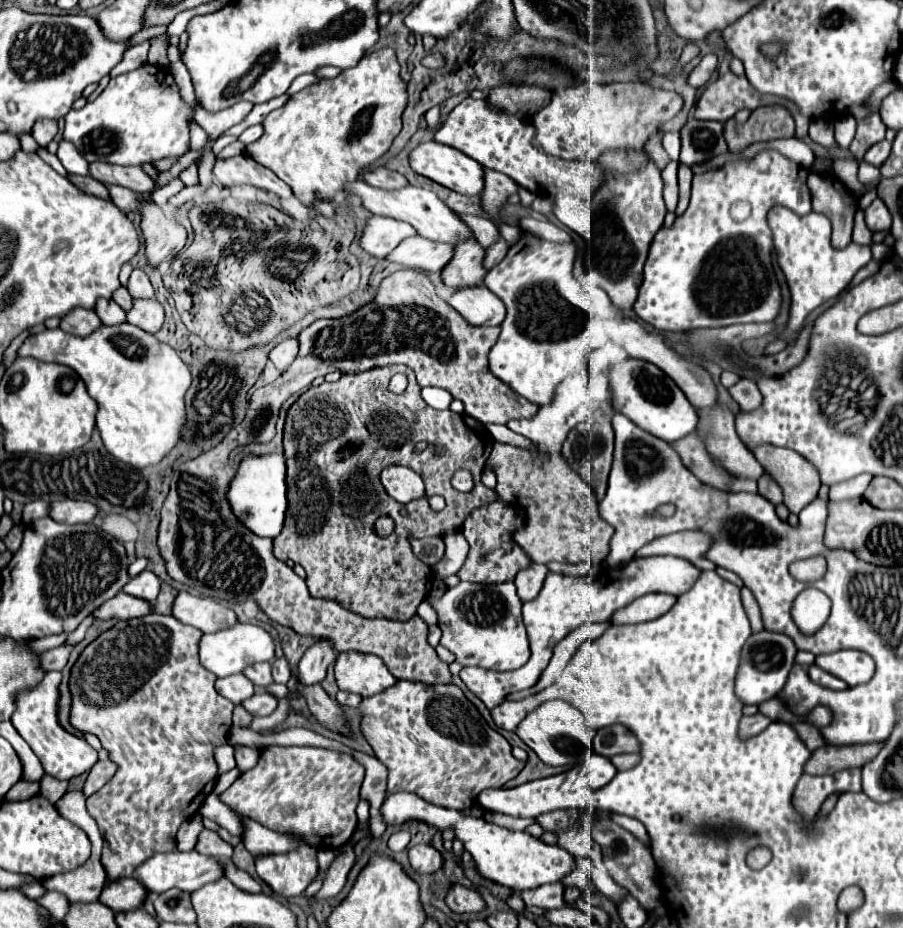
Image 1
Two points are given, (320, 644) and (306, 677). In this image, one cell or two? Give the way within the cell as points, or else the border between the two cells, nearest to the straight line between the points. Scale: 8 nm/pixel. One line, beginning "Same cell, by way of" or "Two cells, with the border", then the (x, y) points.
Same cell, by way of (314, 674)

